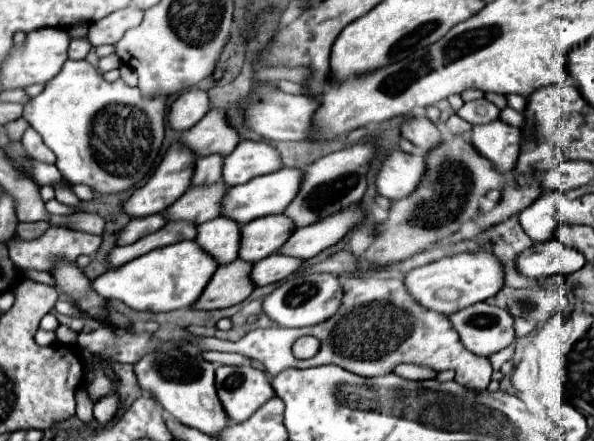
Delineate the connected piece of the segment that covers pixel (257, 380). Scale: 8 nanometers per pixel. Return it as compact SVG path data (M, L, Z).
M218 367L216 391L220 403L232 423L246 421L258 407L262 407L274 389L266 379L266 373L256 367Z

